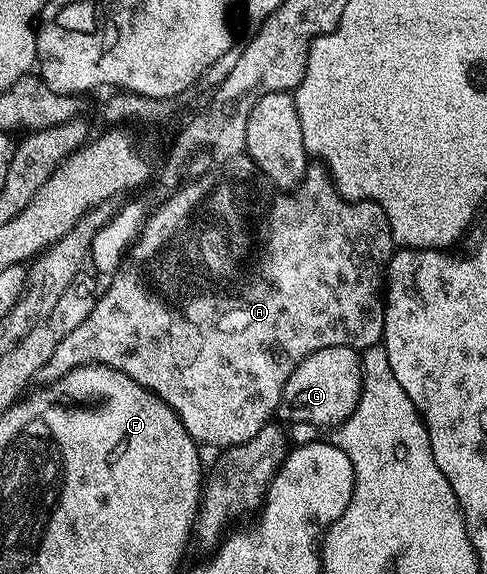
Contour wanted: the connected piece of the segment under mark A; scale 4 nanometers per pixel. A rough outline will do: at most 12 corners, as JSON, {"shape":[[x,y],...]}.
{"shape":[[249,155],[143,224],[45,369],[104,364],[230,450],[383,338],[397,245]]}

